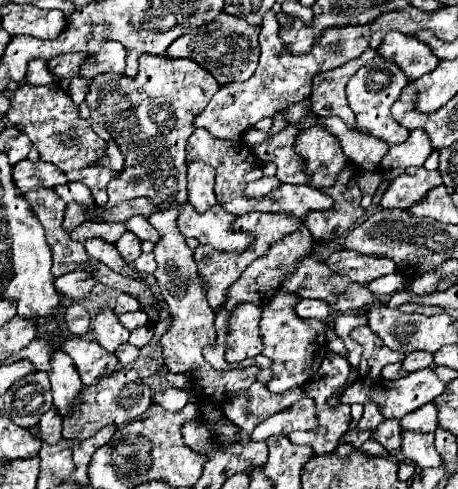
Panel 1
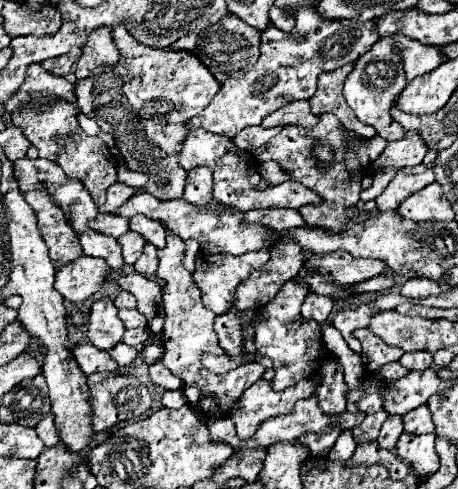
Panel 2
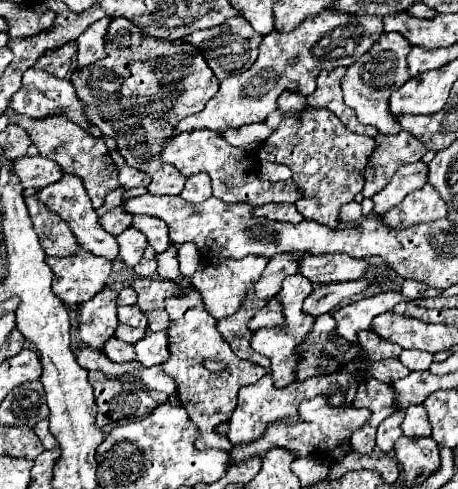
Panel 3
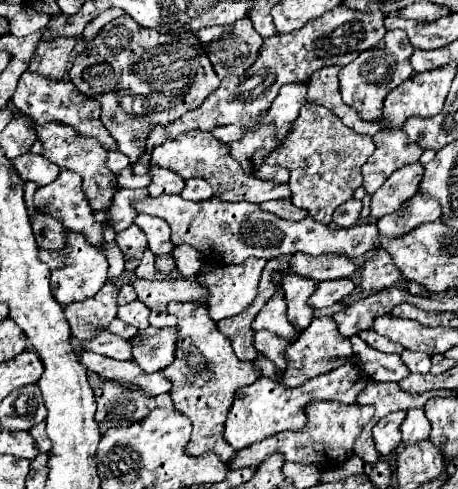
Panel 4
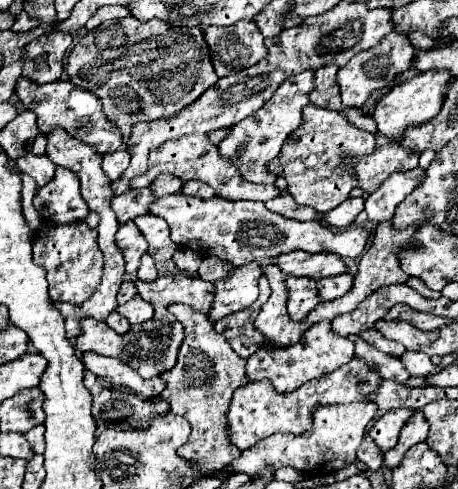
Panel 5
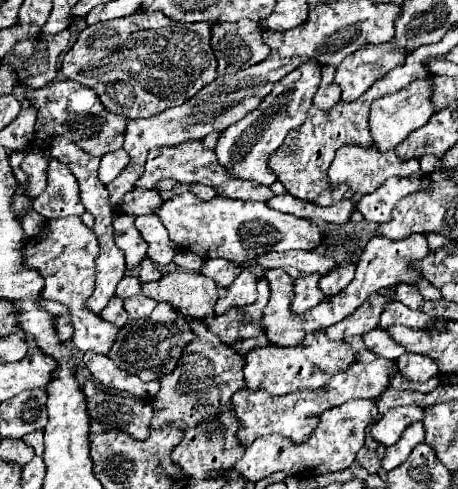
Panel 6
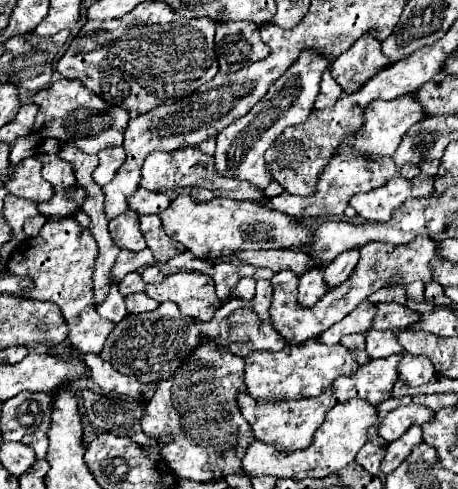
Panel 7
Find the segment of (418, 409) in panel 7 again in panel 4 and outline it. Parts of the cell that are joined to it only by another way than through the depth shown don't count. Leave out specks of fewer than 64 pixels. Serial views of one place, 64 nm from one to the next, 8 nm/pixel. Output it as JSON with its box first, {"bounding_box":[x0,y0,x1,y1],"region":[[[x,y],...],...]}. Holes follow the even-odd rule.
{"bounding_box":[374,412,406,456],"region":[[[392,412],[388,416],[384,416],[376,426],[374,426],[374,442],[376,442],[376,450],[382,456],[388,456],[396,450],[396,446],[400,444],[402,436],[400,436],[400,424],[404,420],[406,412]]]}

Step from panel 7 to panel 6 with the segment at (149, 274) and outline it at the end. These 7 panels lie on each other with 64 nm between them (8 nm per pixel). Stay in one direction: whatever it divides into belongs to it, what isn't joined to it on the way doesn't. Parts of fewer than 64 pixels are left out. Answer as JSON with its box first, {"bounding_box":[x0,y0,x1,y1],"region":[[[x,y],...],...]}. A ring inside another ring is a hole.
{"bounding_box":[138,258,162,282],"region":[[[144,258],[142,264],[140,264],[138,280],[140,282],[154,282],[154,280],[160,280],[160,278],[162,278],[162,272],[156,268],[156,264],[150,258]]]}

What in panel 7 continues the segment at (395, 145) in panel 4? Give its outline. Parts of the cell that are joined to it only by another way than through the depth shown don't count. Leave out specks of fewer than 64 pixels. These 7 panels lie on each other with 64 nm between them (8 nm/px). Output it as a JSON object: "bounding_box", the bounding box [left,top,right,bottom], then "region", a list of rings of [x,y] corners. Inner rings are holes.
{"bounding_box":[270,144,420,218],"region":[[[340,144],[340,148],[336,150],[336,154],[332,156],[330,164],[324,168],[324,172],[320,174],[320,184],[316,190],[316,196],[308,196],[308,200],[300,198],[300,196],[292,196],[288,192],[282,192],[276,198],[270,198],[270,204],[274,210],[296,216],[296,218],[322,218],[322,216],[342,216],[348,200],[354,194],[360,192],[370,192],[382,184],[386,184],[388,180],[392,180],[394,176],[402,176],[402,178],[416,178],[420,174],[420,168],[416,164],[406,164],[402,168],[396,170],[396,164],[390,156],[384,156],[382,160],[372,160],[366,158],[364,154],[358,154],[356,150],[348,148],[346,144]],[[362,160],[362,162],[360,162]]]}

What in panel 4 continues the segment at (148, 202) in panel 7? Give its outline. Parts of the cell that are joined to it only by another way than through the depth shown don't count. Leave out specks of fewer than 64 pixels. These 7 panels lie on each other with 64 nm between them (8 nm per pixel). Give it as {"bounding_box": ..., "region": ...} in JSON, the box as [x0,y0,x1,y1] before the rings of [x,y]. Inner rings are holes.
{"bounding_box":[106,188,148,232],"region":[[[120,188],[114,194],[114,204],[112,204],[112,208],[108,210],[108,216],[106,216],[108,226],[114,232],[122,232],[124,228],[128,228],[134,222],[136,214],[138,214],[132,208],[132,200],[142,200],[146,196],[148,196],[146,188],[138,188],[138,190],[124,190],[124,188]]]}

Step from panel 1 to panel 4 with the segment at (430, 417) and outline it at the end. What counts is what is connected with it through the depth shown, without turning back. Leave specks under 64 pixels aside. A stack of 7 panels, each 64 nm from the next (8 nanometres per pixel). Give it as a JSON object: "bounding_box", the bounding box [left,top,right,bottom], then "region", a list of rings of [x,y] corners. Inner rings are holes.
{"bounding_box":[400,408,430,444],"region":[[[422,408],[406,410],[406,418],[400,428],[402,428],[402,442],[404,444],[414,444],[414,442],[430,436],[430,424],[428,424],[428,418]]]}

